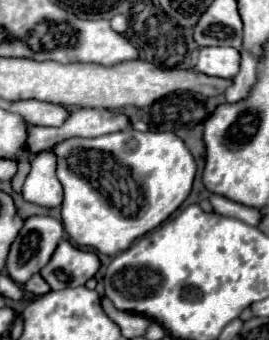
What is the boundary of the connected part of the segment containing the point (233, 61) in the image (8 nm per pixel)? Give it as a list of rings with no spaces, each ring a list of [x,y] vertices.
[[[203,48],[195,70],[207,76],[231,78],[239,72],[239,52],[235,48]]]

